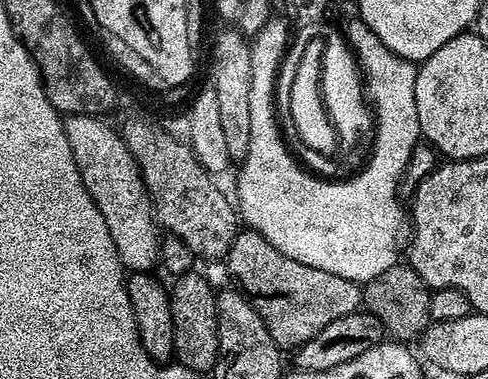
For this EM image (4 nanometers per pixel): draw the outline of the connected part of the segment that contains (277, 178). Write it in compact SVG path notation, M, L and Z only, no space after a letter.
M272 16L267 19L264 24L254 35L251 42L251 91L249 92L249 152L246 158L242 159L241 166L243 171L239 174L239 202L237 198L237 210L250 229L256 230L261 236L265 236L265 240L269 240L269 244L273 244L273 248L277 248L277 252L281 252L285 256L289 256L289 260L297 260L297 264L309 264L309 268L321 268L321 272L333 272L337 276L341 276L350 282L358 282L366 284L372 282L377 276L381 276L389 267L396 265L395 258L395 237L399 234L399 198L395 193L399 190L399 177L403 174L403 169L407 166L407 161L411 158L411 153L415 150L415 145L421 142L419 132L419 121L417 120L417 100L415 99L415 72L416 63L409 62L397 56L393 52L389 52L389 48L385 48L385 44L381 44L379 37L363 23L362 20L354 23L355 35L353 43L357 48L357 60L362 61L362 67L366 67L368 77L370 78L372 93L375 93L376 102L379 104L380 129L378 149L375 150L375 159L371 162L371 170L367 170L367 174L363 174L363 178L355 178L355 182L347 182L347 186L323 186L323 182L311 182L311 178L307 178L307 174L303 174L303 170L295 170L295 166L291 166L290 158L284 154L283 146L280 146L278 134L275 132L275 125L271 122L271 93L274 92L274 77L277 73L276 63L279 54L283 50L284 43L284 17Z

